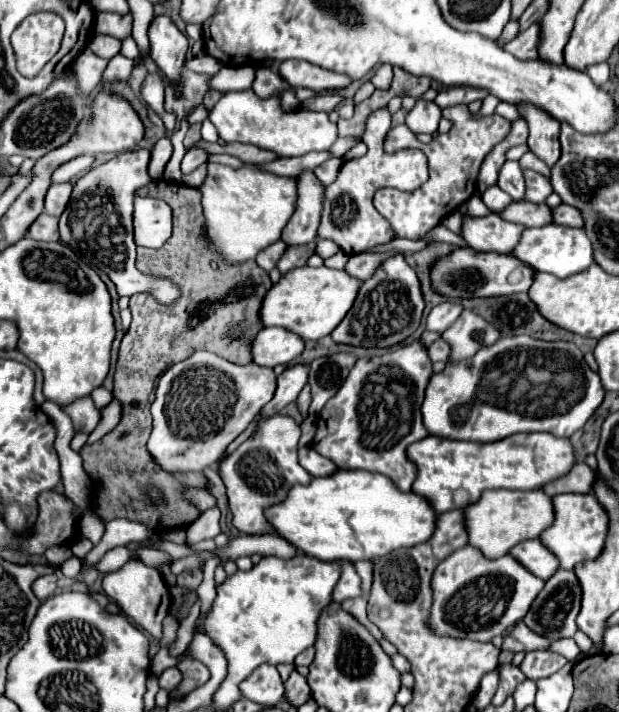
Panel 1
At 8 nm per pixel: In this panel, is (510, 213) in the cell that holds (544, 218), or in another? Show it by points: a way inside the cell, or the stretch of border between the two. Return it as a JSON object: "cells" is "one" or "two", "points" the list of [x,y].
{"cells":"one","points":[[527,219]]}

